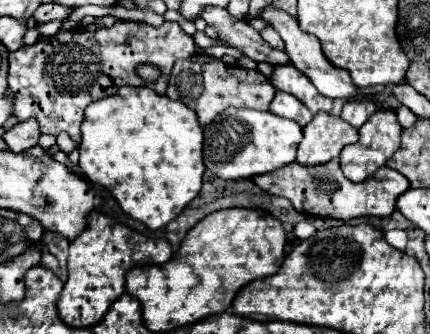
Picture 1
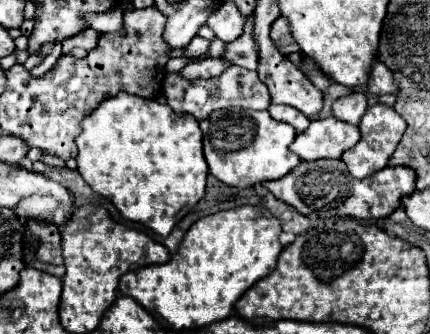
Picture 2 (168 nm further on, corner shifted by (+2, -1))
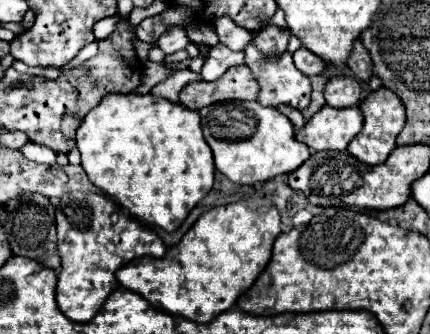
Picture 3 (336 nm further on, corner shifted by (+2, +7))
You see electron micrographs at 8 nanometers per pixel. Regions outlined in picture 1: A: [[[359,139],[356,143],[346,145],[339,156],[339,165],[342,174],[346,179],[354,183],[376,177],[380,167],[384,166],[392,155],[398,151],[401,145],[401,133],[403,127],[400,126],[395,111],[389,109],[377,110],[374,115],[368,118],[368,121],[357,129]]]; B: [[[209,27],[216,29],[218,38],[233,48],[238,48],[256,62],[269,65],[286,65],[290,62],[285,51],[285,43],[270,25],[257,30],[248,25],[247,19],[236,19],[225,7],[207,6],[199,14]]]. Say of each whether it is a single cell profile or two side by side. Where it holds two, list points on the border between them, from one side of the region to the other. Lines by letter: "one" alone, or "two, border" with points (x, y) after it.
A: one
B: two, border (259, 31), (259, 34), (271, 46), (284, 50)

